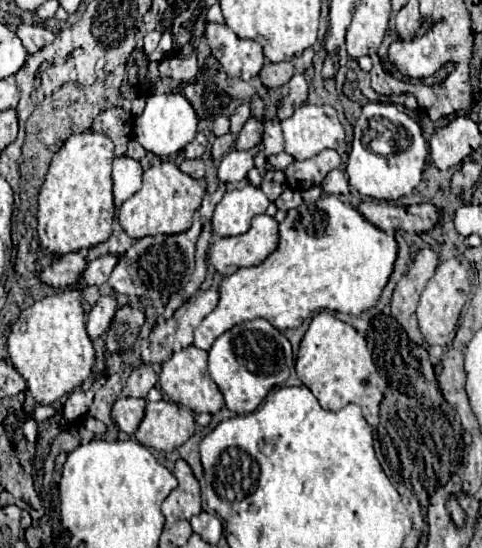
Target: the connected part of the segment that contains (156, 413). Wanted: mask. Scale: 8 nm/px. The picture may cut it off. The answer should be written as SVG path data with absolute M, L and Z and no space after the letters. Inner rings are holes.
M162 399L158 403L146 403L144 419L134 435L144 447L170 453L192 437L194 429L196 421L190 409Z

